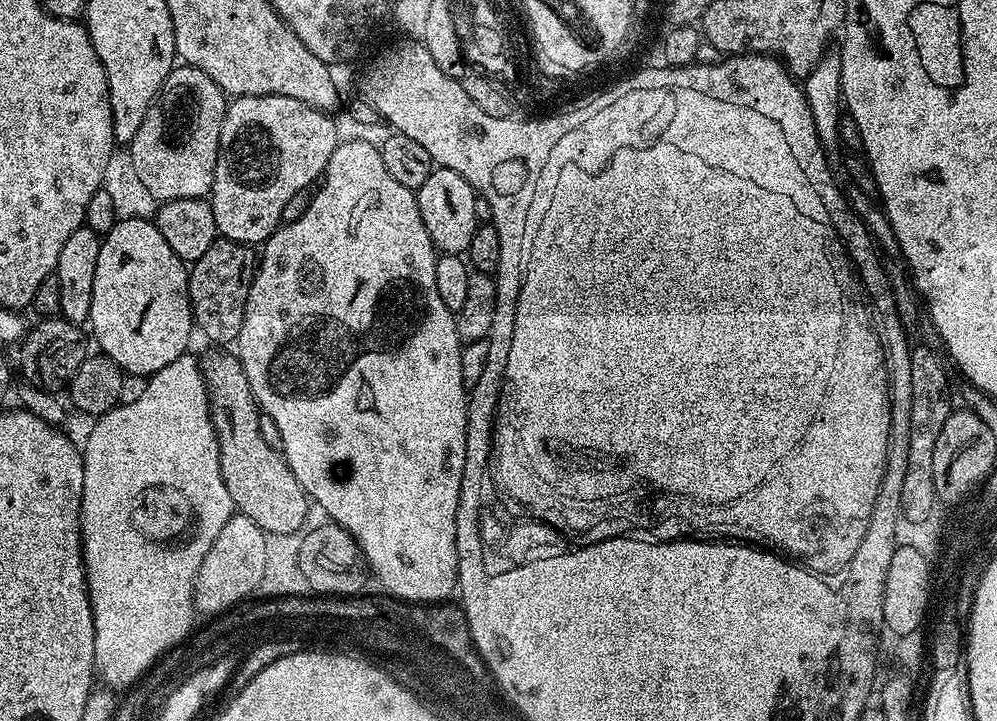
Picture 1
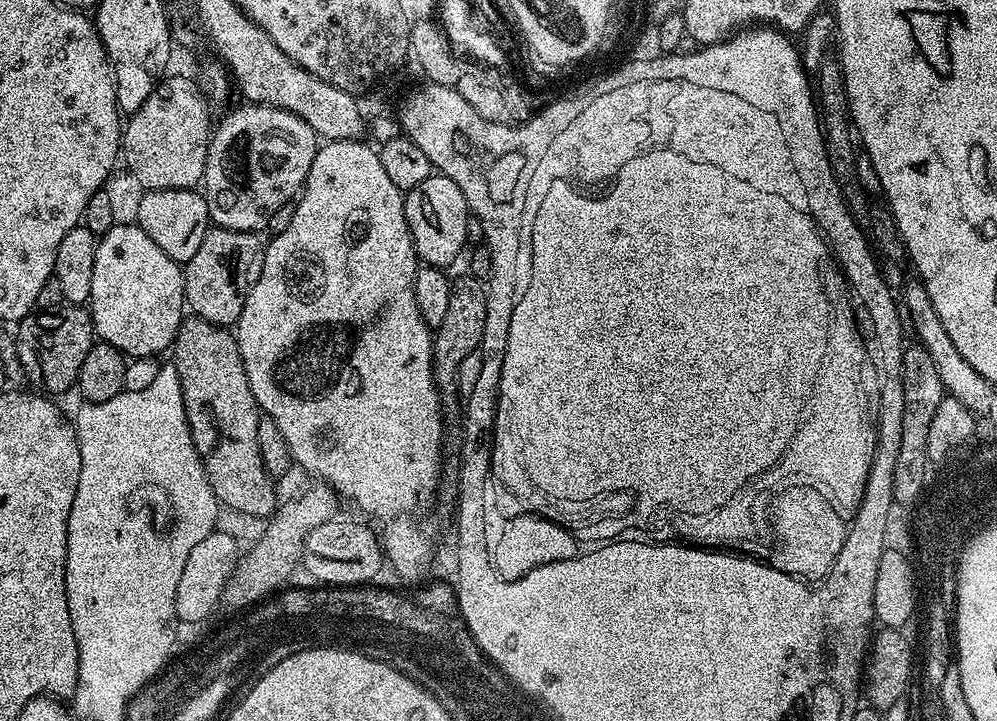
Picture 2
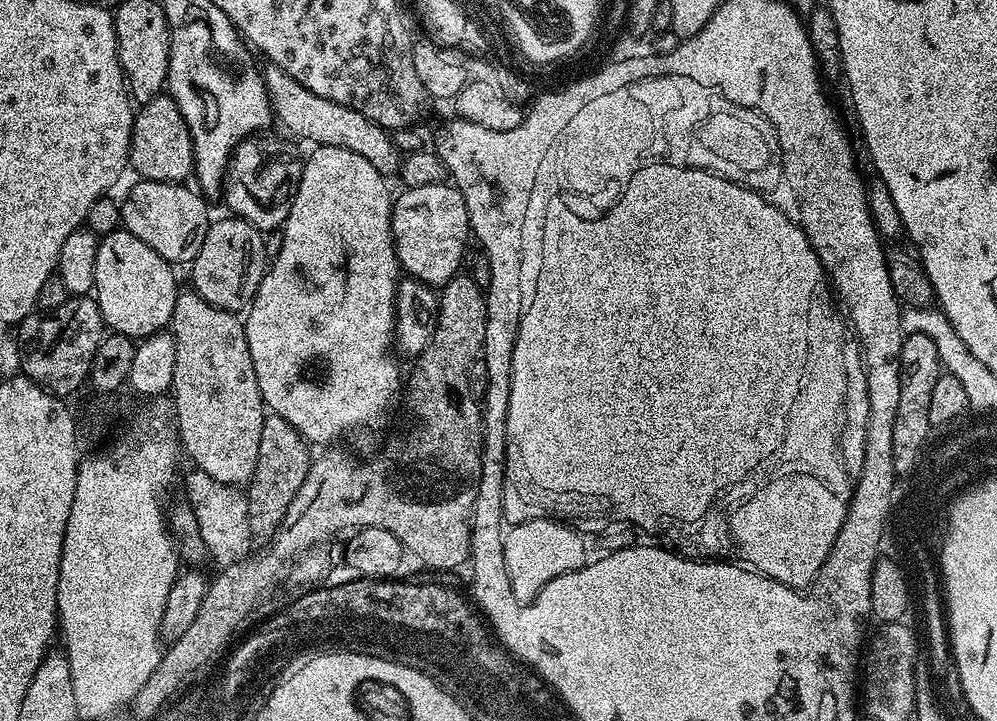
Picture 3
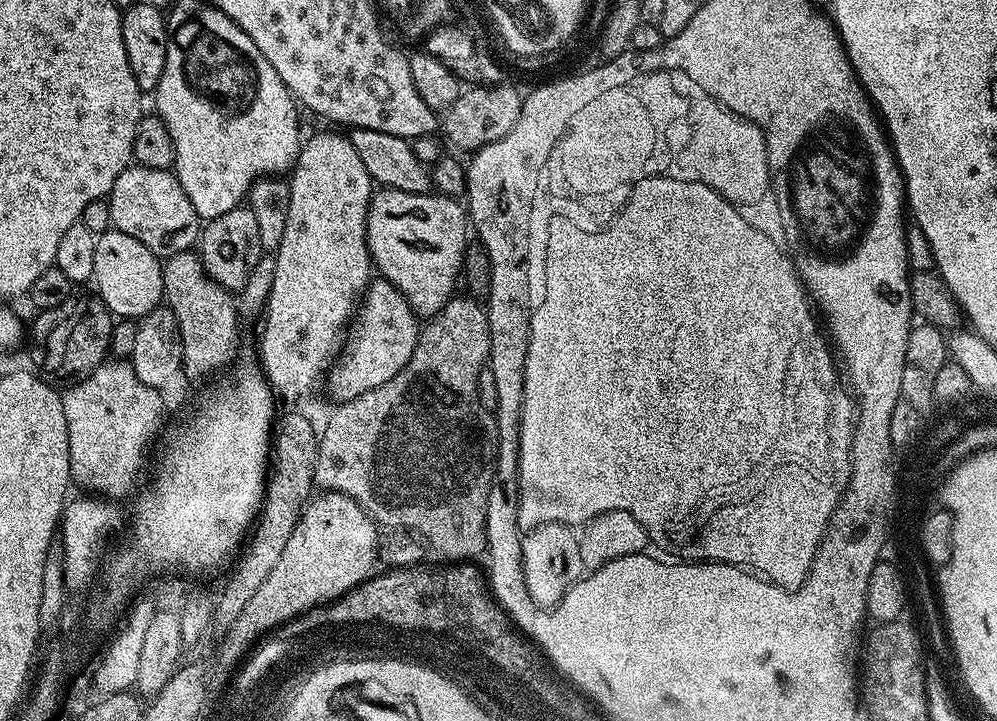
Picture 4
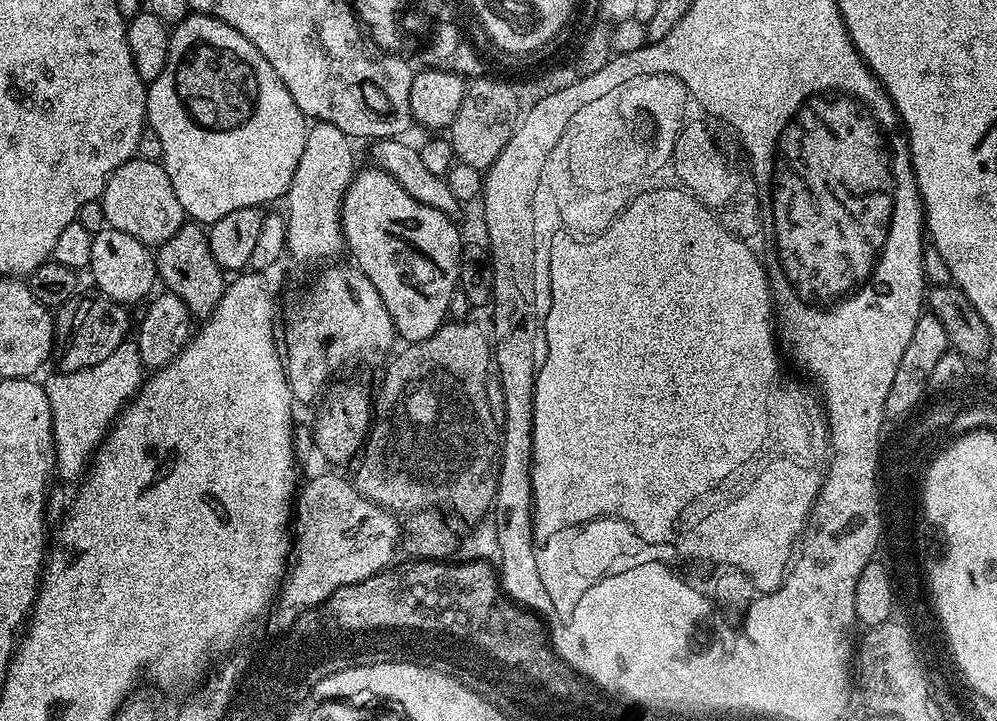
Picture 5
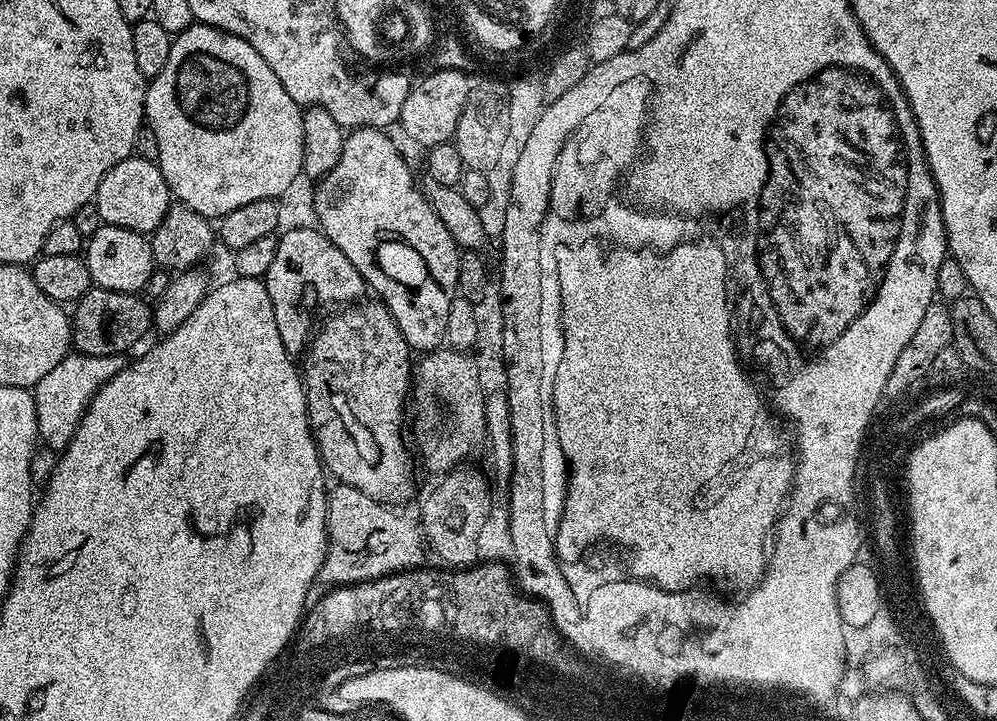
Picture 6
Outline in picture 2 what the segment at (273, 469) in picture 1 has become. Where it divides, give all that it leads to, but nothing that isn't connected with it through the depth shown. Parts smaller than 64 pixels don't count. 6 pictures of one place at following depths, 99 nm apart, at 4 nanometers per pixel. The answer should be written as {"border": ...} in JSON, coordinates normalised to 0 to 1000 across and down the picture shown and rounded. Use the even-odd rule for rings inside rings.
{"border":[[[189,441],[181,451],[171,484],[171,494],[183,535],[187,585],[191,591],[197,623],[204,635],[208,666],[217,685],[217,692],[229,707],[242,707],[263,720],[272,717],[279,703],[279,692],[277,693],[277,685],[271,671],[273,666],[264,644],[259,617],[259,588],[263,573],[258,566],[257,553],[251,541],[251,530],[247,524],[236,465],[228,454],[200,441]]]}

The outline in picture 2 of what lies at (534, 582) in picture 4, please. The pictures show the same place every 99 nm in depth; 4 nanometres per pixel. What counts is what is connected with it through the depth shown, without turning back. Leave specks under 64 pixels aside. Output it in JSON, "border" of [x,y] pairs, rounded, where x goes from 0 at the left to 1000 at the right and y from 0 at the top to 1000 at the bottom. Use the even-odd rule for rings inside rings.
{"border":[[[490,707],[487,713],[487,752],[493,788],[506,804],[519,804],[540,785],[580,770],[578,745],[547,716],[503,716]]]}

